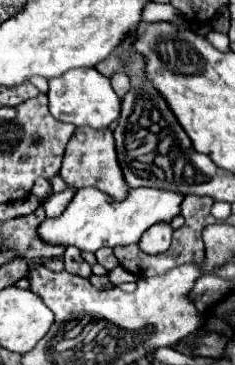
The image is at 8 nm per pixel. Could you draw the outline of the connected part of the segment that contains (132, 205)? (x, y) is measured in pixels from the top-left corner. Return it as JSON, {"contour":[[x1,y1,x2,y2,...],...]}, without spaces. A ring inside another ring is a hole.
{"contour":[[81,188,77,190,71,204,59,218,47,218,39,226,39,234,49,244,63,244,63,246,77,246,79,250,97,252,99,248,115,248,137,244,141,234,151,228,153,224,165,222,171,224,175,216,181,212,183,196,177,192,165,192,155,188,133,188,127,192,125,200,115,202,111,196,97,188]]}

